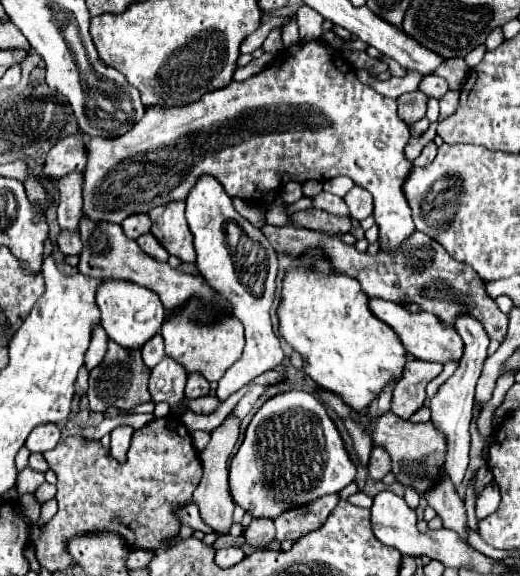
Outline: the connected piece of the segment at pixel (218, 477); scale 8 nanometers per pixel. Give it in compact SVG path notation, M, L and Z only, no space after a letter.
M229 412L227 418L221 422L221 426L217 426L213 432L211 432L211 440L209 444L205 446L205 450L199 454L201 458L201 464L203 464L203 478L199 482L199 486L195 488L193 492L193 502L199 506L201 510L201 518L207 526L211 526L217 534L227 534L229 528L231 528L231 518L233 518L233 498L229 496L229 472L227 472L227 462L229 462L229 456L233 454L233 448L235 448L235 442L239 438L239 424L241 420Z

